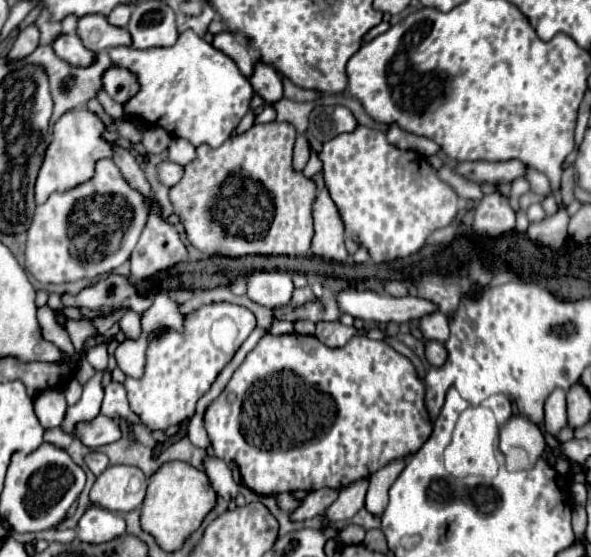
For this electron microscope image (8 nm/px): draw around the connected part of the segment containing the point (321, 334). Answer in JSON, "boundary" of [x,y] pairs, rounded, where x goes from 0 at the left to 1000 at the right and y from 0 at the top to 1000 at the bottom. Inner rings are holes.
{"boundary":[[[570,576],[570,580],[536,580],[533,605],[553,623],[570,627],[570,623],[580,623],[601,598],[604,598],[601,587],[587,587]]]}

